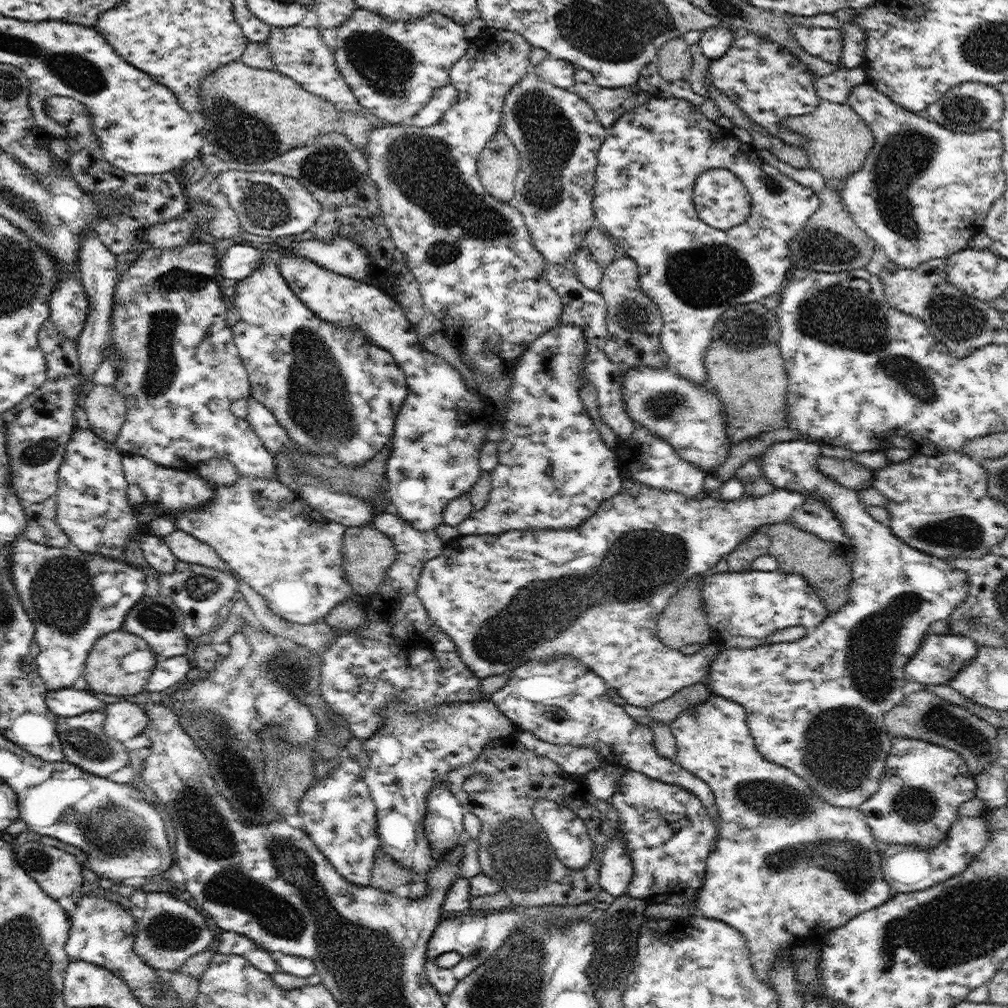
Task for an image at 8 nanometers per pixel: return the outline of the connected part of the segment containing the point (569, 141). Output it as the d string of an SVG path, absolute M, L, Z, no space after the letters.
M530 68L522 77L520 83L512 87L510 93L508 93L505 103L503 104L503 113L499 130L504 131L510 137L510 140L514 143L514 146L516 147L517 153L520 157L521 165L516 180L514 181L515 196L513 198L513 203L525 218L525 223L527 229L529 230L532 244L547 260L547 264L563 266L563 262L571 260L573 254L575 254L575 252L581 248L581 246L583 246L583 240L588 234L588 231L593 226L597 225L597 222L594 219L593 211L593 188L595 185L595 172L599 161L598 153L602 143L604 142L604 139L609 133L609 129L607 129L600 122L600 119L596 116L594 109L588 104L588 102L586 102L581 96L576 95L576 92L573 90L566 91L560 89L559 87L552 86L551 83L546 83L545 80L542 80L537 74L534 73L534 70Z

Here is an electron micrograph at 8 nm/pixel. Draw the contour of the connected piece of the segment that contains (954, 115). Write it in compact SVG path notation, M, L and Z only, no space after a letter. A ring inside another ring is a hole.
M961 82L948 90L940 100L928 106L924 114L944 128L972 134L997 127L1003 112L1003 99L998 87L981 82Z

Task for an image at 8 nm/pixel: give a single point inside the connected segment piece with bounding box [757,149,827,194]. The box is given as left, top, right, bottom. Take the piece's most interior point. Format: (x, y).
(807, 176)

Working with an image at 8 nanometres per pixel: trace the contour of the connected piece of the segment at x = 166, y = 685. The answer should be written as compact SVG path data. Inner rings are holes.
M174 656L172 658L158 658L145 690L150 692L170 691L180 680L184 680L193 662L187 656Z

